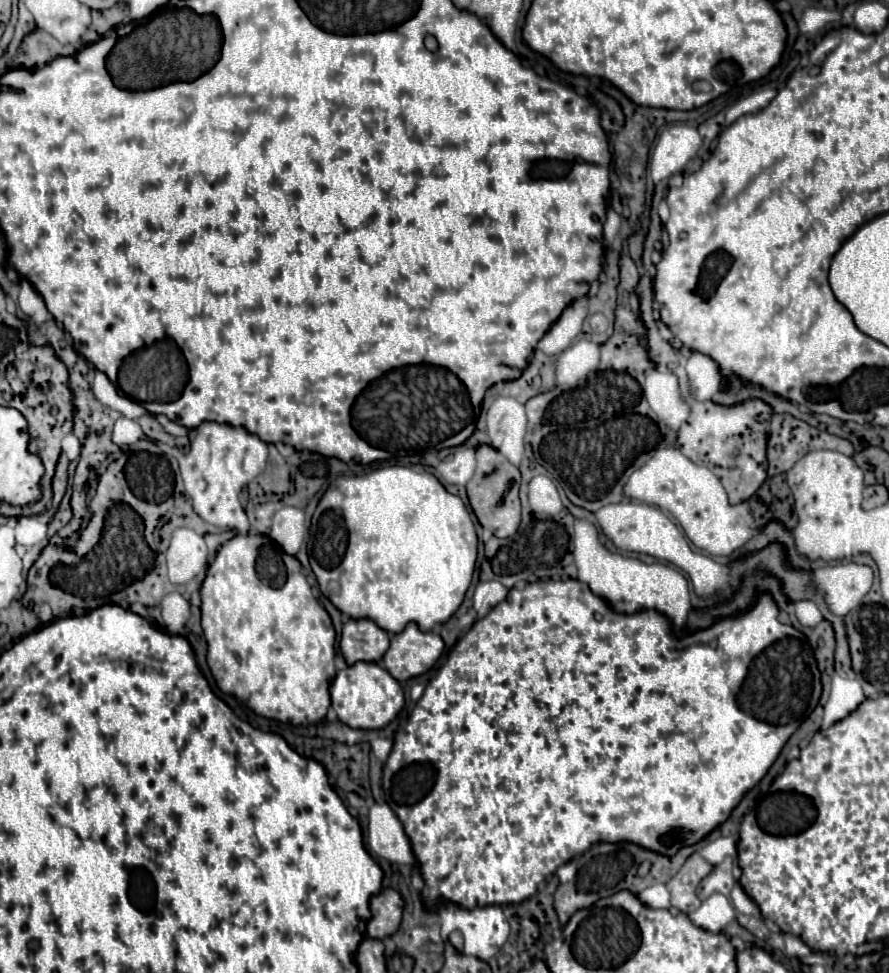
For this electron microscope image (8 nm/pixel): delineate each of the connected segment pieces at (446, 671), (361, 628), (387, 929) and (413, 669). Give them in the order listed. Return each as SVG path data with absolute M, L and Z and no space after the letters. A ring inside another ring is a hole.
M535 581L523 589L511 589L507 599L501 601L491 613L479 619L463 639L455 645L441 671L425 687L423 697L417 701L409 727L415 733L415 749L393 749L383 767L385 801L395 811L411 841L419 873L423 875L423 901L439 909L443 901L457 903L465 909L519 903L537 891L537 885L545 881L555 869L573 857L581 855L595 841L635 841L647 845L659 853L673 856L683 846L697 843L711 829L721 825L739 803L743 793L755 787L767 769L781 753L787 739L813 711L822 694L819 669L813 659L803 633L791 625L783 625L777 619L779 609L769 595L763 595L757 605L735 619L723 619L713 627L687 637L673 637L671 627L657 611L641 611L633 615L615 613L601 597L577 581ZM743 683L743 709L737 695ZM677 833L673 843L663 841L665 835Z
M349 619L343 625L339 647L349 665L357 661L381 661L387 645L389 635L371 619Z
M383 889L371 899L371 921L367 923L367 935L373 939L389 937L401 923L403 899L395 889Z
M411 623L401 633L391 635L391 647L385 653L383 663L385 669L403 683L429 671L441 657L441 651L443 639L437 633L421 631L415 623Z

